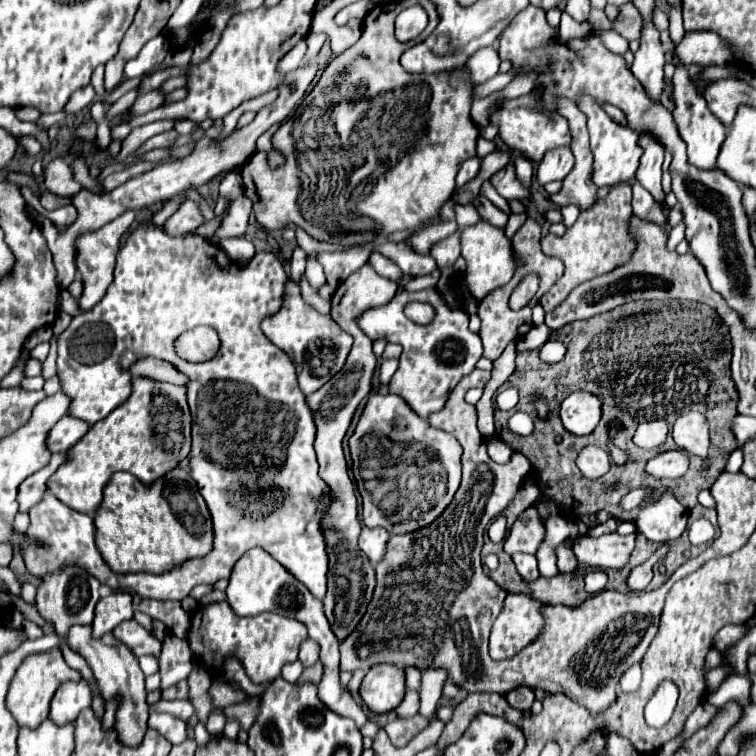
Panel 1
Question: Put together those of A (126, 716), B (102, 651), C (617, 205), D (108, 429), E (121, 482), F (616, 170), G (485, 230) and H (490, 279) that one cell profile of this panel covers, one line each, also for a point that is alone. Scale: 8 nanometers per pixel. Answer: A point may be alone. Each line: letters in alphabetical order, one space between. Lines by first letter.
A B
C
D
E
F
G H

